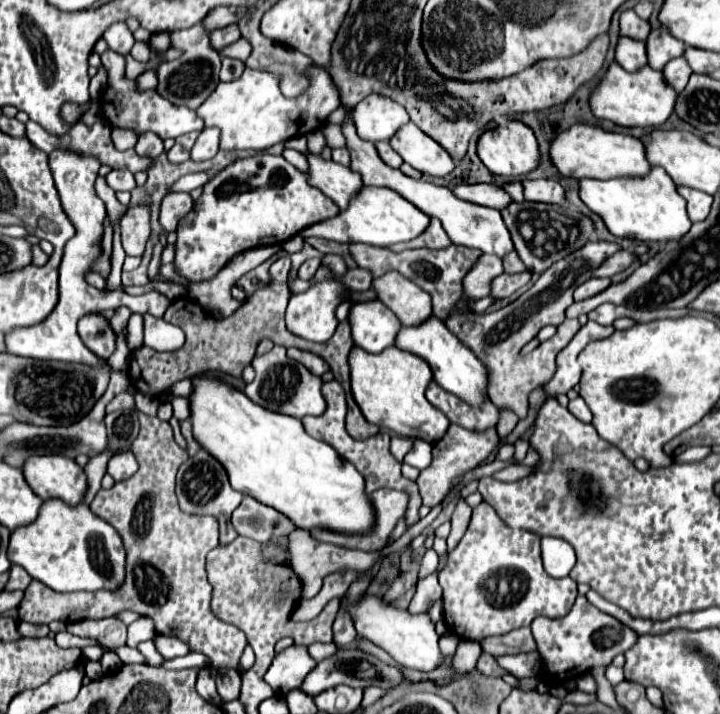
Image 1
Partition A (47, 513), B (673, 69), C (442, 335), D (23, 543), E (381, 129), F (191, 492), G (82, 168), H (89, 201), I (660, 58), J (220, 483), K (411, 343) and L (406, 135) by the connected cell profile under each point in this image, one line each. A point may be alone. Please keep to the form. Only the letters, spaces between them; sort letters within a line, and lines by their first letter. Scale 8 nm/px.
A D
B
C K
E
F J
G H
I
L

